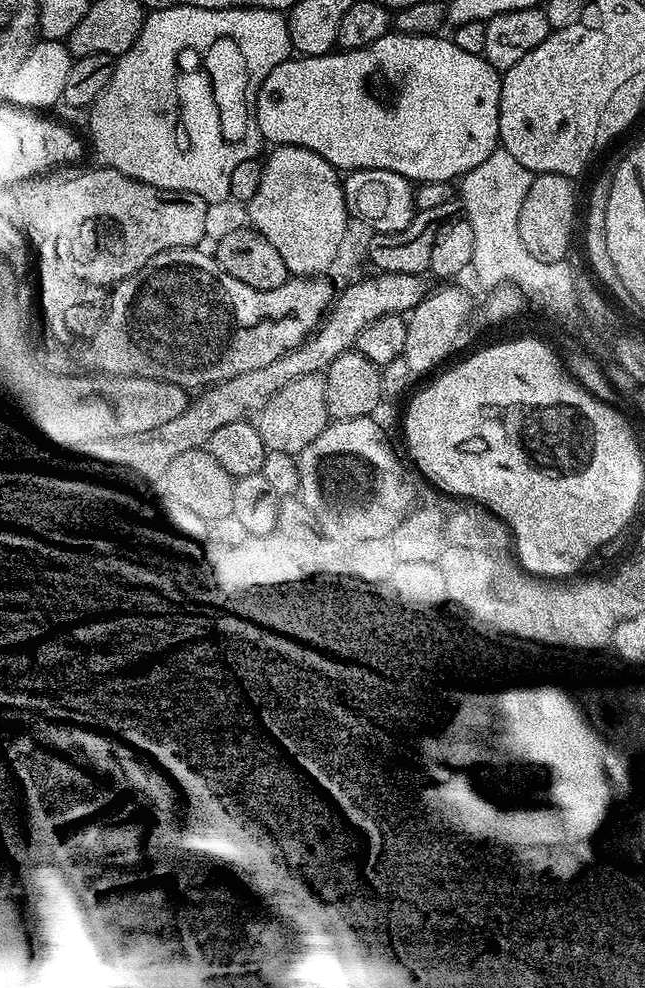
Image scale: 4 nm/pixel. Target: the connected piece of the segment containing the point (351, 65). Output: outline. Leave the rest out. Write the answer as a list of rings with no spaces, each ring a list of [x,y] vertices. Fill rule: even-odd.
[[[436,32],[426,34],[381,34],[376,39],[366,42],[357,48],[344,51],[320,50],[315,54],[292,54],[277,62],[271,70],[264,75],[260,83],[260,117],[265,129],[273,137],[305,140],[314,146],[322,146],[334,158],[338,158],[341,164],[351,166],[353,169],[362,168],[401,168],[412,172],[421,178],[430,176],[456,176],[473,168],[486,154],[490,154],[502,143],[500,134],[500,103],[502,102],[501,69],[492,59],[483,52],[466,50],[466,46],[459,44],[451,35],[440,36]]]

